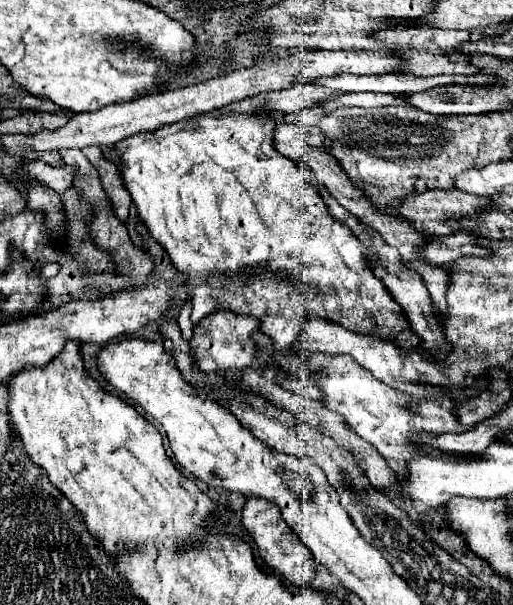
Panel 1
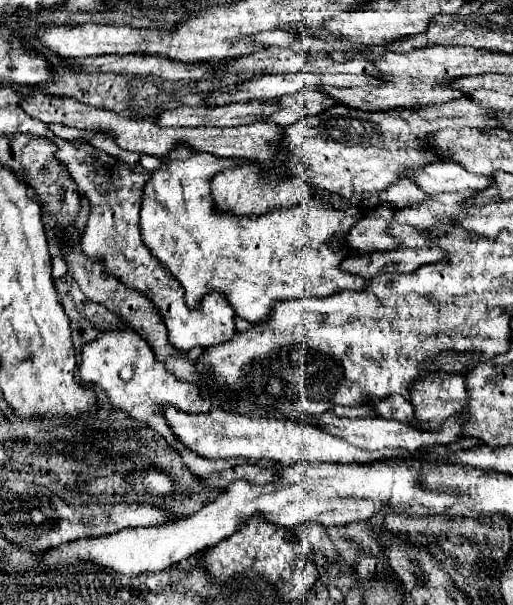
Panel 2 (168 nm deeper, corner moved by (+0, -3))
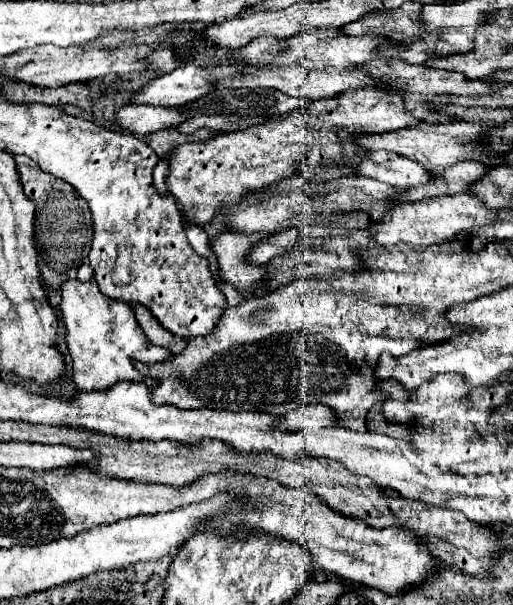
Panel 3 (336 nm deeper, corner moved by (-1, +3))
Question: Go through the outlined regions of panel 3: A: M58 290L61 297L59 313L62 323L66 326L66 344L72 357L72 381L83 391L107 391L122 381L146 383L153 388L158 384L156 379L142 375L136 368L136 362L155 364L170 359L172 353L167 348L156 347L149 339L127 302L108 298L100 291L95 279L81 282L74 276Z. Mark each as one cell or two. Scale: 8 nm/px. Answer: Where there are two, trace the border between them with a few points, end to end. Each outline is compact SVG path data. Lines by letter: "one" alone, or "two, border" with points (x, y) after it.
A: one

